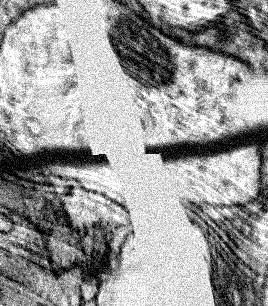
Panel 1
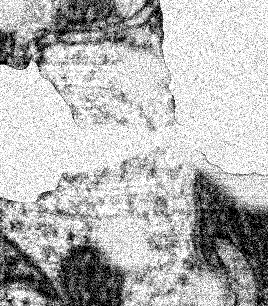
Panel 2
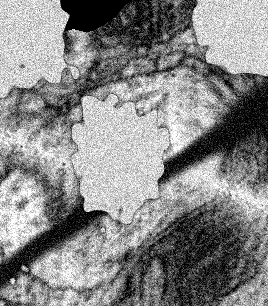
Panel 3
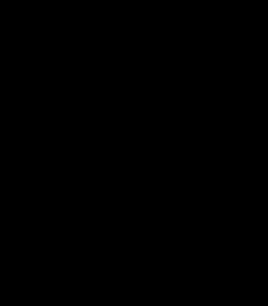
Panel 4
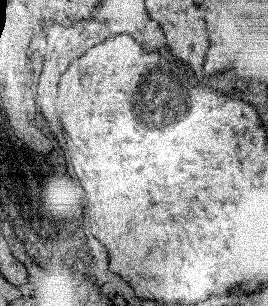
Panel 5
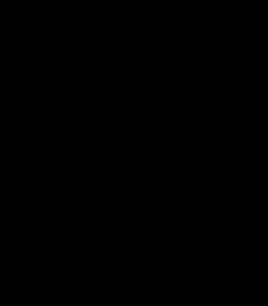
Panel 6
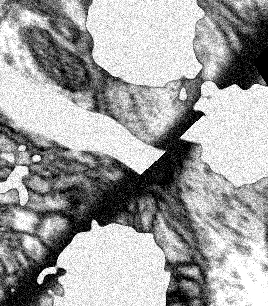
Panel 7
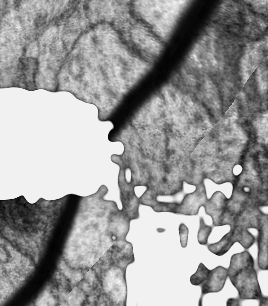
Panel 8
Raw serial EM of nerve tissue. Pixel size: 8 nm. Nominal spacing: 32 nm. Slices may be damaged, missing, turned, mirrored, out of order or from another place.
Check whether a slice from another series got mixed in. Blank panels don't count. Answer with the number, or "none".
7

